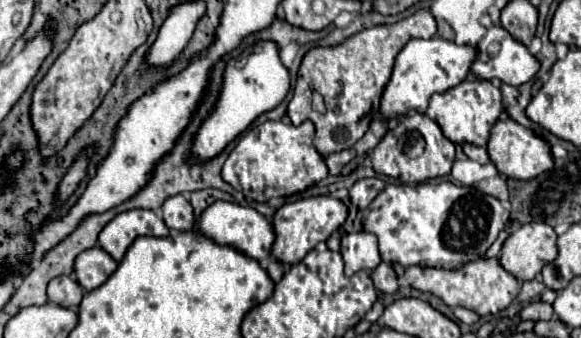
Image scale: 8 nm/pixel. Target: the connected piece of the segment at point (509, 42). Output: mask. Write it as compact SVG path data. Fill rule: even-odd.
M491 25L485 37L477 43L477 59L471 65L471 73L477 79L499 79L507 85L523 85L535 77L539 71L539 61L527 51L527 47L503 29ZM499 41L501 53L493 59L487 55L487 45Z

